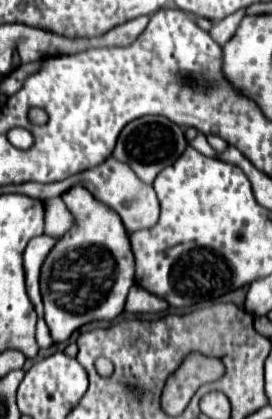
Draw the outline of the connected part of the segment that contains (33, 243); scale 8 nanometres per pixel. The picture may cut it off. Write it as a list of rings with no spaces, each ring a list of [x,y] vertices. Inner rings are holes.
[[[41,235],[41,237],[29,241],[25,255],[23,255],[25,275],[27,275],[27,293],[29,293],[29,299],[35,305],[35,311],[39,317],[43,317],[43,303],[41,303],[41,291],[39,291],[41,265],[47,259],[49,251],[55,247],[55,243],[57,243],[57,239],[49,237],[49,235]]]

